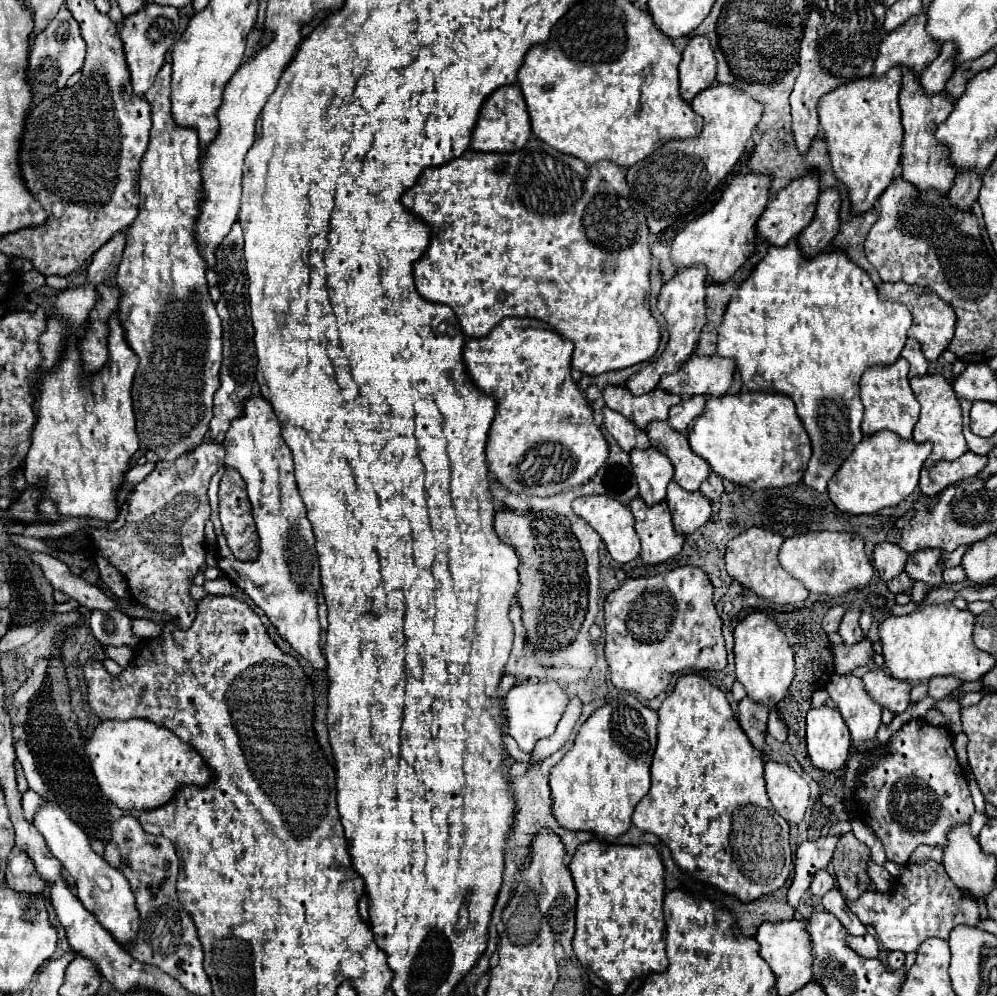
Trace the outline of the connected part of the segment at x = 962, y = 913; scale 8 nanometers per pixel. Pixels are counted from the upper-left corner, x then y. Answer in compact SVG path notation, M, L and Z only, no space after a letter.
M932 859L908 863L902 875L894 879L890 893L866 891L860 899L848 903L848 909L856 913L866 927L874 927L882 947L902 953L918 951L930 937L948 939L956 925L976 927L980 921L976 899L968 891L956 887L944 871L944 865Z

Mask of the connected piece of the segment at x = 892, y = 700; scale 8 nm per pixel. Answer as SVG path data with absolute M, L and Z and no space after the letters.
M882 669L868 671L862 677L862 681L864 681L870 697L894 713L902 713L910 705L910 689L912 687L908 681L892 679L892 675L884 673Z

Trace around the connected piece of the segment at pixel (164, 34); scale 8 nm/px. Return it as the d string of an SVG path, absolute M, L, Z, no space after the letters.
M150 3L140 13L128 15L124 19L120 37L124 41L124 53L126 53L126 61L128 61L130 75L132 75L132 87L138 95L144 95L152 87L156 73L164 65L166 51L178 41L180 33L182 33L180 13L176 7L160 7L156 3Z

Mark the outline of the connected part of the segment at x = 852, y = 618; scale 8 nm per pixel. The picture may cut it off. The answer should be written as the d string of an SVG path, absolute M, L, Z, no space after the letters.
M848 609L846 615L842 617L842 623L840 623L838 633L842 635L842 639L844 639L846 645L852 645L852 643L860 643L862 641L862 629L858 625L858 617L860 617L860 611L858 609Z

